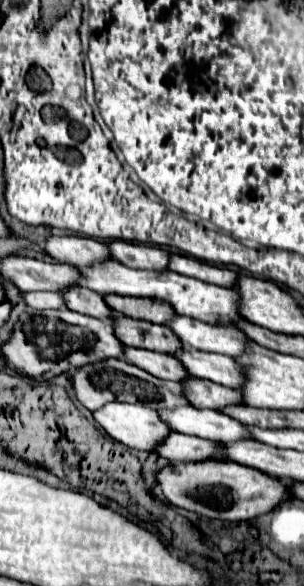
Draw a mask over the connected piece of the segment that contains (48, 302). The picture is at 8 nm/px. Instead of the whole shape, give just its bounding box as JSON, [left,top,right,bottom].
[20,292,62,310]

